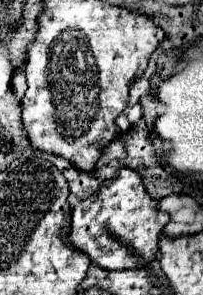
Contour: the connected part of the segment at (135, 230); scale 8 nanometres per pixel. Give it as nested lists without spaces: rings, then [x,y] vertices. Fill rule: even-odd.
[[[121,168],[119,176],[101,186],[101,190],[85,200],[81,200],[71,214],[71,228],[67,234],[67,242],[77,250],[85,252],[91,258],[91,264],[101,266],[103,270],[127,270],[149,266],[157,258],[157,240],[163,226],[169,222],[165,212],[157,210],[157,204],[147,194],[141,176],[129,168]]]

